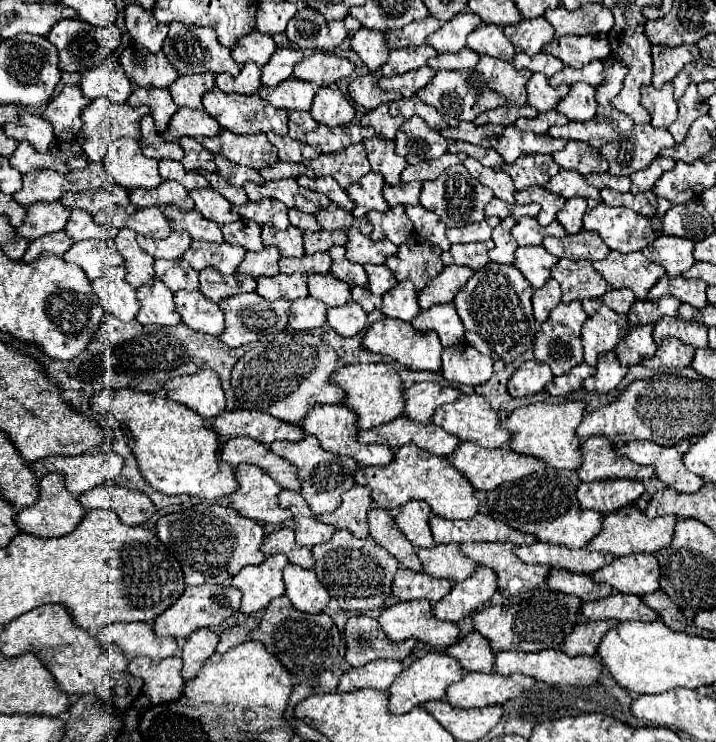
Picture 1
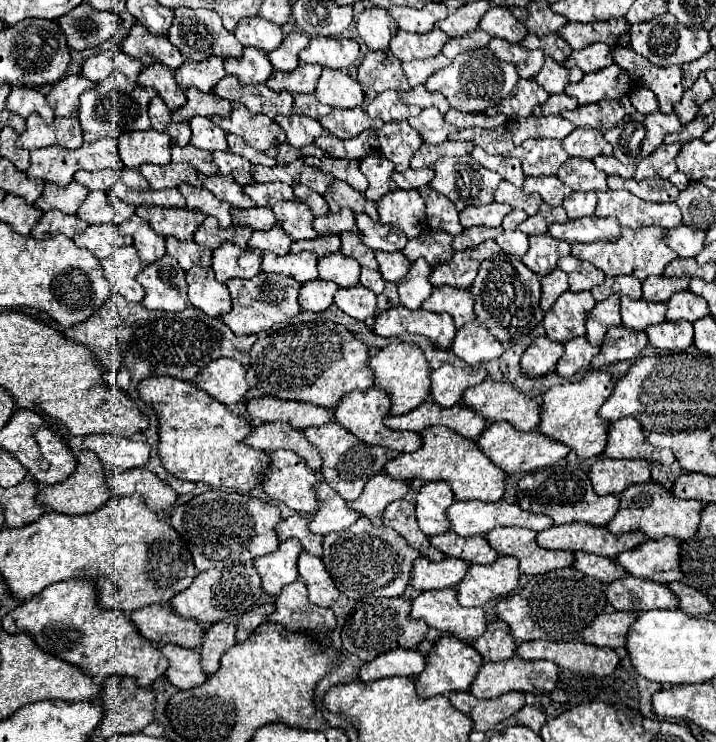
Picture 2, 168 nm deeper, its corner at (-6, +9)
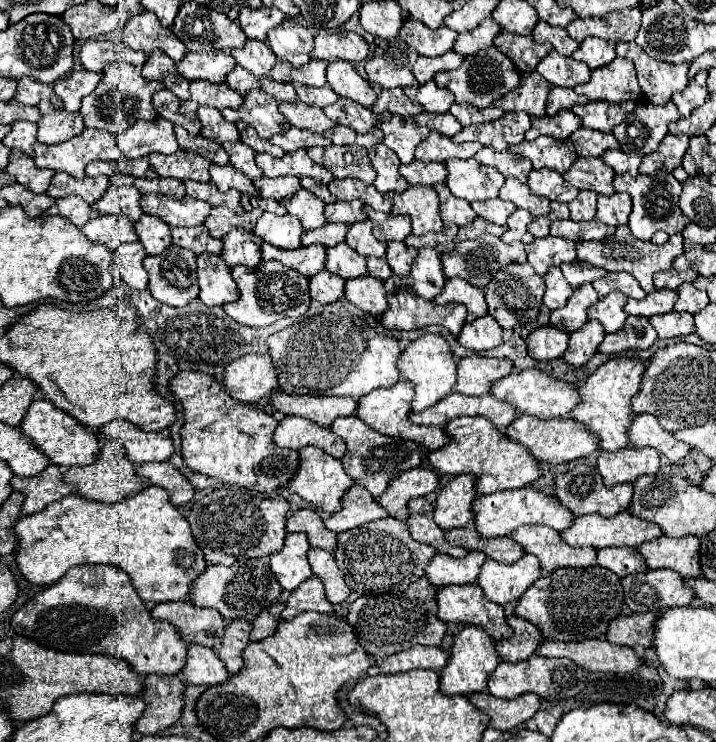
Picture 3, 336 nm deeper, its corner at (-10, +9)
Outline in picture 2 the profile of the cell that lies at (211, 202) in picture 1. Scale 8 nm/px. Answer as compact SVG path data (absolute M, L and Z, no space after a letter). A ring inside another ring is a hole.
M200 176L202 186L206 186L206 190L210 190L218 200L228 202L234 208L250 208L254 206L254 202L250 198L246 198L246 194L242 192L242 188L232 180L232 176Z

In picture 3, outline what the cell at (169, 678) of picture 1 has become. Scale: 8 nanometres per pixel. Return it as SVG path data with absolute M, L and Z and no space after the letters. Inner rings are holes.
M190 644L188 648L188 660L182 668L186 674L186 680L190 684L222 684L226 678L230 678L226 666L218 658L218 654L212 648L206 648L202 644Z

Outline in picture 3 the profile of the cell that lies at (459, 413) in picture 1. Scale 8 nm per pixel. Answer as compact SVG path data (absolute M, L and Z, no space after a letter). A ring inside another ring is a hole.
M514 370L506 378L498 380L490 388L490 394L496 396L498 400L512 404L518 410L518 414L530 414L530 416L538 416L544 420L558 418L558 416L570 416L570 412L576 408L580 400L580 394L572 382L556 380L548 372L540 372L540 370L522 370L522 372Z

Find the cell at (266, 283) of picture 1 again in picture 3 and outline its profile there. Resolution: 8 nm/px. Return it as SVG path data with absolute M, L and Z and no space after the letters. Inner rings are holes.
M262 242L260 250L262 250L262 260L280 260L284 266L294 268L308 278L322 272L326 264L326 248L322 244L302 246L298 250L282 250Z

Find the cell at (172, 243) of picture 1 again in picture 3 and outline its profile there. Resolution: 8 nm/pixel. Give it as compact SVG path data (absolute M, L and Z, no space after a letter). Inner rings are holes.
M146 194L140 202L146 214L154 214L170 226L198 226L206 220L206 216L212 210L210 204L192 196L176 200L164 194Z

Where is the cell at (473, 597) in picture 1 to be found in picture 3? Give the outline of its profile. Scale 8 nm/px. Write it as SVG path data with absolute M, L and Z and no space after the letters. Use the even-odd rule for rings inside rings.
M524 554L510 566L496 560L486 560L480 570L478 584L488 600L496 604L508 604L512 600L518 600L540 576L542 572L538 558L534 554Z

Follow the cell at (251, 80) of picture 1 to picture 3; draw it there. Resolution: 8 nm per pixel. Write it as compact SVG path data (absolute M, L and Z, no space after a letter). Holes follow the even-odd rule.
M246 40L244 48L232 50L234 60L246 68L248 72L252 72L254 76L268 76L268 72L272 70L272 66L276 64L276 56L270 50L270 46L266 42L258 42L258 40Z

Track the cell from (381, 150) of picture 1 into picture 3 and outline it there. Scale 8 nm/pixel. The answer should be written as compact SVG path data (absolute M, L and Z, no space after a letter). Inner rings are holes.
M394 114L390 122L382 122L378 126L384 132L384 144L394 150L402 164L410 164L414 160L414 150L418 144L430 134L430 128L418 126L410 116L398 116Z

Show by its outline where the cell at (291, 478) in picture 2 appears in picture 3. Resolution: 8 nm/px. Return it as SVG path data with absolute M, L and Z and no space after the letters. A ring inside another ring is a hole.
M314 446L300 448L298 452L300 452L300 470L290 480L288 488L306 502L310 502L314 508L322 508L328 514L342 510L342 496L354 486L354 480L346 474L340 458L334 458L328 452L322 452L320 448Z

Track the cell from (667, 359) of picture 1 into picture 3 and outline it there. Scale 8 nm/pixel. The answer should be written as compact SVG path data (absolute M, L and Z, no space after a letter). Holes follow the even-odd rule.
M668 312L662 316L654 316L650 318L654 330L658 332L660 340L668 340L668 338L682 338L690 332L694 332L694 320L692 314L688 312Z

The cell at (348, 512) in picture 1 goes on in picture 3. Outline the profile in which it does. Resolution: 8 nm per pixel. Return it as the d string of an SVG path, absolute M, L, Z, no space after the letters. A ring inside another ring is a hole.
M412 468L406 470L390 484L390 490L386 490L378 502L388 510L392 518L406 520L408 514L408 500L426 496L434 492L440 486L440 476L434 470L428 468Z

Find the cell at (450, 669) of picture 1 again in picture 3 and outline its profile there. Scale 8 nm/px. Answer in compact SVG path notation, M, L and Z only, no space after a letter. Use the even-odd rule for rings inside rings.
M466 626L454 638L454 646L450 650L450 660L440 672L440 690L442 694L474 694L486 690L488 676L500 664L500 656L496 652L496 642L488 636L480 626Z

